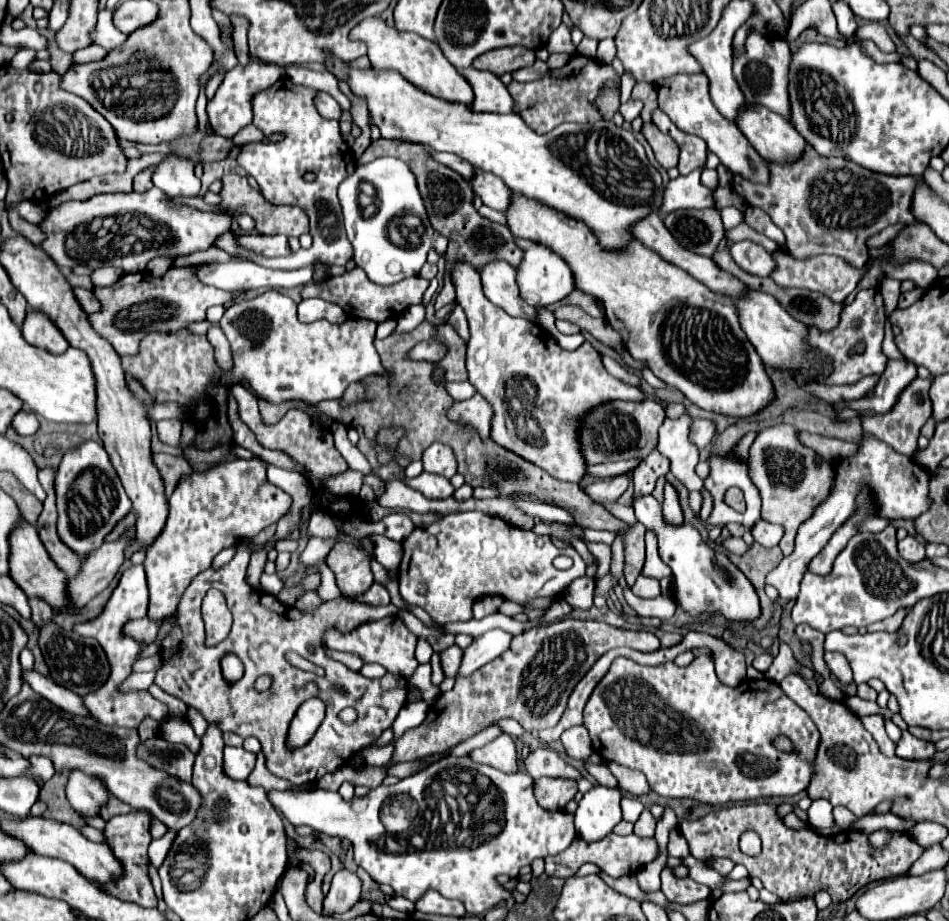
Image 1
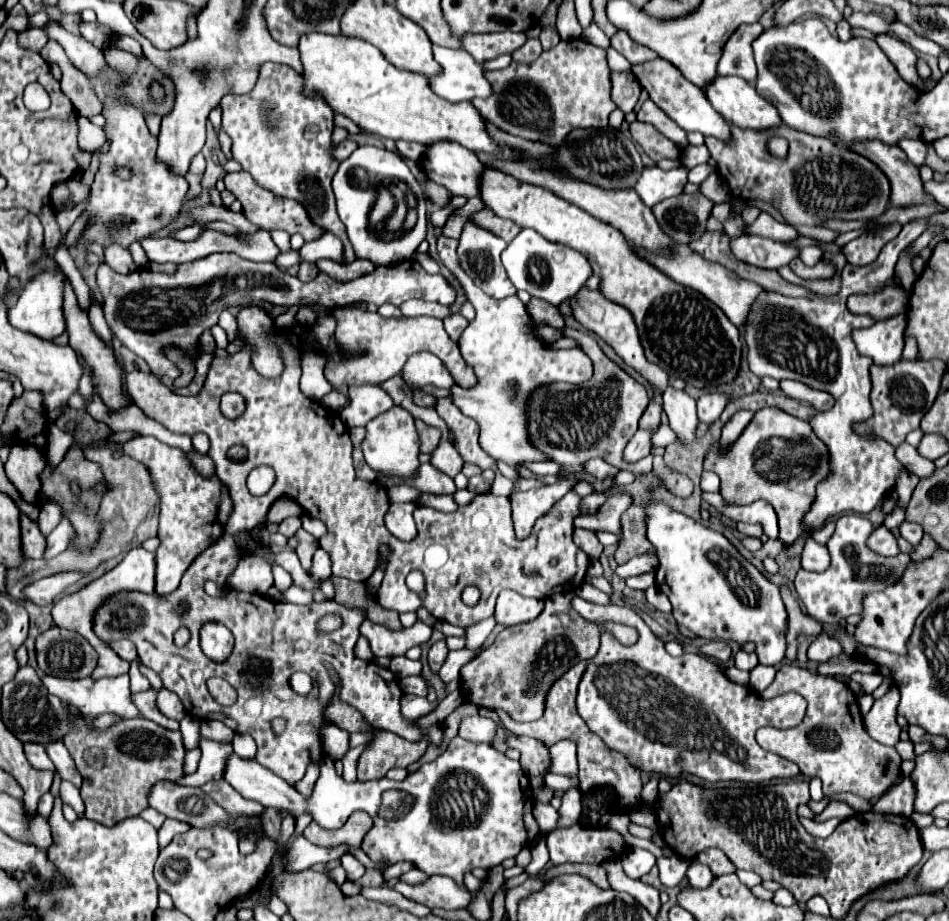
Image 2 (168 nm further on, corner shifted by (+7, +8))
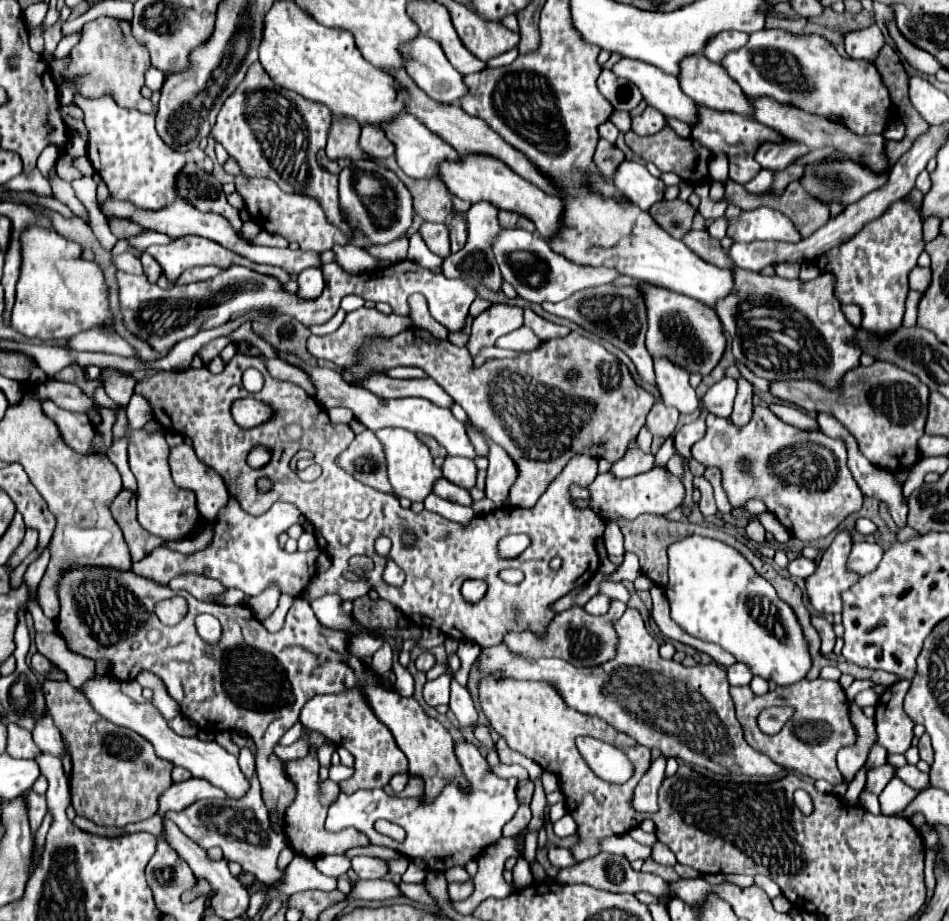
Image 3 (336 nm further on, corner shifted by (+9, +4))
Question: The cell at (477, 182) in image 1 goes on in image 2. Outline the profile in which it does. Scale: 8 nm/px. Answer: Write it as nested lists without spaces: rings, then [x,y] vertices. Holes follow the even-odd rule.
[[[456,142],[430,144],[424,160],[424,172],[448,188],[452,196],[480,196],[480,174],[484,172],[478,156]]]

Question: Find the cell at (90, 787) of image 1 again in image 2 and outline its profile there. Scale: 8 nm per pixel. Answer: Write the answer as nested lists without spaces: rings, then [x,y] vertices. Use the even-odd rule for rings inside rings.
[[[52,742],[52,744],[48,744],[48,746],[46,746],[46,752],[48,752],[50,760],[54,762],[56,772],[60,774],[60,778],[62,778],[62,780],[72,782],[74,786],[80,786],[80,782],[82,782],[80,772],[76,770],[74,760],[70,758],[70,754],[68,754],[66,746],[64,746],[62,742]]]

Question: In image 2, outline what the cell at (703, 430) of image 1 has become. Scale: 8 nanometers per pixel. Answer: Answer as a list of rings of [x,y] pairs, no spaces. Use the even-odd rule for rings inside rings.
[[[706,394],[698,400],[698,420],[704,424],[712,424],[720,418],[724,406],[728,404],[728,398],[724,394]]]

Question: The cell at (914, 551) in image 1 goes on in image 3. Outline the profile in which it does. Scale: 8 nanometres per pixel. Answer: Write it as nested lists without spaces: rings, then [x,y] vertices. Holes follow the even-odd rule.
[[[874,542],[854,544],[846,568],[852,570],[852,572],[858,574],[858,576],[868,574],[868,572],[872,572],[872,570],[880,564],[882,554],[884,554],[884,550],[882,550],[880,544],[874,544]]]

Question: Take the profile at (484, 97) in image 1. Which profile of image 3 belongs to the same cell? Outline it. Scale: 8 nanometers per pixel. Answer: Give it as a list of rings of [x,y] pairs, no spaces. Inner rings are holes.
[[[418,34],[414,40],[406,42],[400,46],[400,52],[402,52],[402,66],[404,70],[408,72],[408,76],[436,102],[442,102],[442,104],[454,104],[458,102],[468,90],[466,86],[462,84],[462,74],[448,62],[442,46],[436,42],[436,40],[430,40],[422,34]]]

